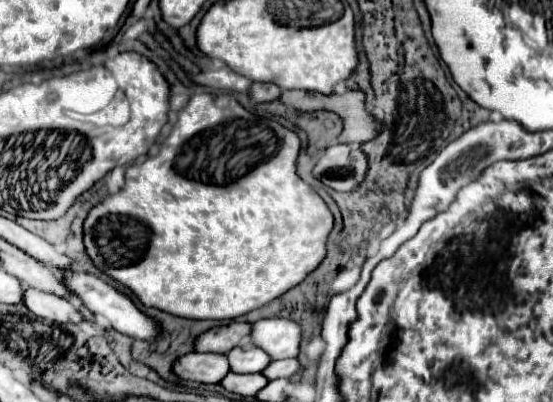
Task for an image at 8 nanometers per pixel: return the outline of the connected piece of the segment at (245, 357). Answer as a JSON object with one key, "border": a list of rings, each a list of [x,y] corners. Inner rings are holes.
{"border":[[[243,340],[239,346],[227,352],[227,360],[229,360],[229,370],[241,374],[261,372],[271,362],[271,358],[263,350],[255,348],[249,340]]]}

